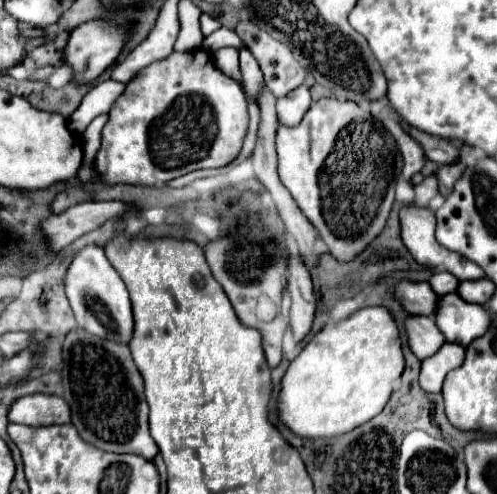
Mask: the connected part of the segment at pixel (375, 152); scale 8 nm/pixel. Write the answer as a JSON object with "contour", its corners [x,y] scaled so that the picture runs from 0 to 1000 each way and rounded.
{"contour":[[[644,200],[624,213],[596,257],[575,257],[559,245],[555,310],[563,366],[588,391],[608,431],[640,464],[668,520],[684,532],[712,528],[769,472],[793,411],[793,374],[801,362],[801,342],[809,338],[793,281],[773,265],[765,249],[748,241],[748,233],[728,213],[680,200]]]}

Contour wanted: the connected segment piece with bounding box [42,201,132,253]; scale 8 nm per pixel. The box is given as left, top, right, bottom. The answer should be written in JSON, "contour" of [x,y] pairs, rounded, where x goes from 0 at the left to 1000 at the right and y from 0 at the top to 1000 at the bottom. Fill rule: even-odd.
{"contour":[[[185,407],[141,419],[125,435],[101,435],[85,447],[85,468],[101,484],[101,508],[117,512],[169,472],[201,460],[209,447],[229,443],[262,427],[266,415],[241,407]]]}

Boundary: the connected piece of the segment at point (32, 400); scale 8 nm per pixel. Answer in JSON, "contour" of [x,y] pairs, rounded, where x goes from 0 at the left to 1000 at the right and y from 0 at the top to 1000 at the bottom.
{"contour":[[[68,796],[32,808],[20,820],[16,840],[24,856],[44,856],[56,864],[97,860],[93,848],[105,848],[109,860],[141,856],[141,824],[129,812],[129,804],[89,800],[89,796]]]}

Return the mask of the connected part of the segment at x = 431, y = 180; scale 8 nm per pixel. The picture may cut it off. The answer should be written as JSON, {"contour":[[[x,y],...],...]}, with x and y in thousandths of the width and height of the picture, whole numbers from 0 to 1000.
{"contour":[[[877,354],[857,358],[845,374],[833,379],[833,387],[837,387],[833,411],[845,415],[845,419],[857,419],[861,407],[865,407],[873,395],[881,395],[881,358],[877,358]]]}

